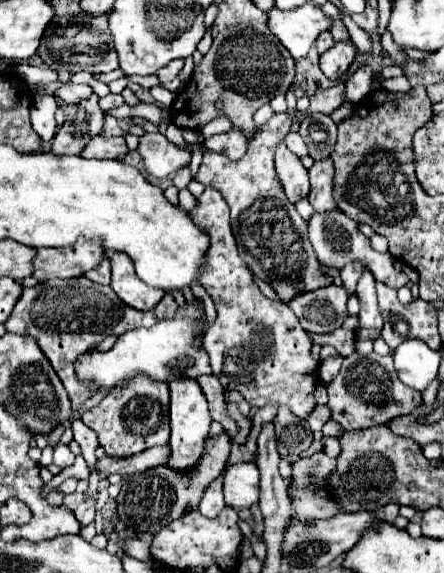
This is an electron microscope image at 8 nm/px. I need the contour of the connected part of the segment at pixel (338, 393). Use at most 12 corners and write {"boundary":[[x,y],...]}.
{"boundary":[[391,355],[343,359],[327,385],[345,431],[389,423],[421,405]]}

